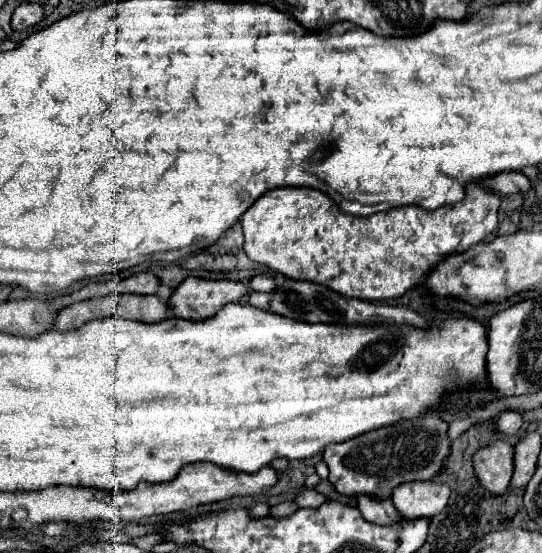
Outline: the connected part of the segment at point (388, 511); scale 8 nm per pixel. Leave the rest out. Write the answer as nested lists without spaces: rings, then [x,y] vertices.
[[[358,497],[358,509],[362,511],[366,521],[372,521],[376,525],[394,525],[400,521],[406,521],[406,517],[400,517],[396,513],[390,499],[376,499],[376,497]]]

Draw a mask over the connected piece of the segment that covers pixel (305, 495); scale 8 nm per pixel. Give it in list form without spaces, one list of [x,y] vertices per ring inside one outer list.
[[[304,489],[300,495],[296,495],[298,507],[320,507],[328,497],[324,493],[318,493],[316,489]]]

